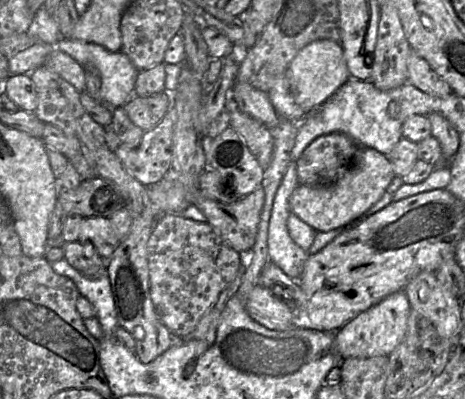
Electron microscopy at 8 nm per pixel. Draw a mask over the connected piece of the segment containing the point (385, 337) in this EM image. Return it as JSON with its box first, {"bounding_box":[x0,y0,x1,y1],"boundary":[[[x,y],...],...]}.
{"bounding_box":[334,290,410,361],"boundary":[[[404,290],[387,296],[334,332],[334,351],[342,361],[351,357],[389,356],[406,336],[410,311]]]}

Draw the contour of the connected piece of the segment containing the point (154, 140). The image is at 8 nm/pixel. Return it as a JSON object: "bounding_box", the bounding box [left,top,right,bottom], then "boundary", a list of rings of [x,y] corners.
{"bounding_box":[115,108,173,187],"boundary":[[[170,108],[160,122],[142,134],[135,148],[118,146],[115,155],[125,170],[144,187],[161,181],[171,164],[173,119]]]}

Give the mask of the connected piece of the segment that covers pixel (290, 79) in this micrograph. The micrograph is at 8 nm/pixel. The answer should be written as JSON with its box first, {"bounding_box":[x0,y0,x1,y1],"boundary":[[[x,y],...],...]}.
{"bounding_box":[285,39,350,113],"boundary":[[[329,39],[303,47],[291,60],[285,76],[295,102],[306,113],[323,104],[350,78],[341,45]]]}

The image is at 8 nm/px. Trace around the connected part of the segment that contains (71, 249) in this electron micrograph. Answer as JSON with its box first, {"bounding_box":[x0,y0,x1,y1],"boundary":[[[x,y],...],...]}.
{"bounding_box":[63,242,106,278],"boundary":[[[70,242],[63,247],[64,259],[78,272],[89,278],[98,278],[106,272],[106,262],[90,242]]]}

